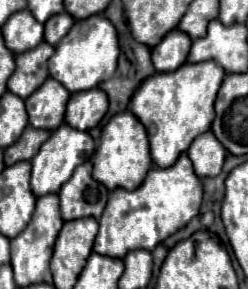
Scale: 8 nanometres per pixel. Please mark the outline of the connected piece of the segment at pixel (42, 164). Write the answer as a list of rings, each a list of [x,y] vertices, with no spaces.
[[[62,123],[56,131],[52,131],[52,135],[48,137],[48,141],[42,143],[38,155],[34,155],[32,163],[32,193],[36,197],[40,195],[48,195],[48,193],[58,193],[60,187],[72,177],[72,171],[88,161],[94,153],[94,139],[90,137],[90,133],[86,131],[76,131],[74,127],[68,127],[66,123]]]

